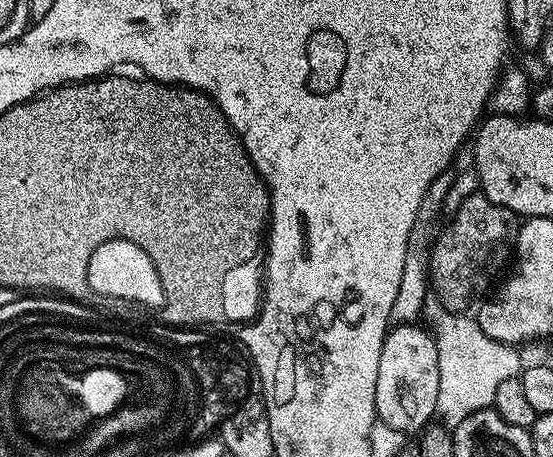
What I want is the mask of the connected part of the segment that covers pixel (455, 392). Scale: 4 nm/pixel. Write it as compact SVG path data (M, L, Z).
M432 292L424 300L421 317L430 327L437 346L440 367L440 389L435 410L437 421L449 430L458 427L477 411L491 407L497 385L503 380L517 377L522 370L520 356L513 345L492 340L484 334L478 321L471 315L445 309Z

